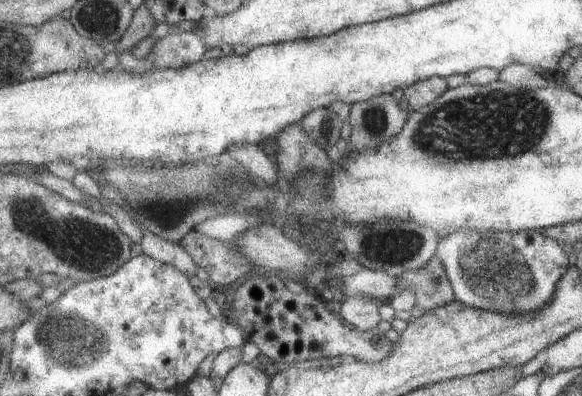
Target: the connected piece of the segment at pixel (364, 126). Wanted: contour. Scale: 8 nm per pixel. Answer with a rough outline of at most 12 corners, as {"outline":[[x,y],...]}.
{"outline":[[393,94],[353,105],[355,154],[403,132],[413,110]]}

